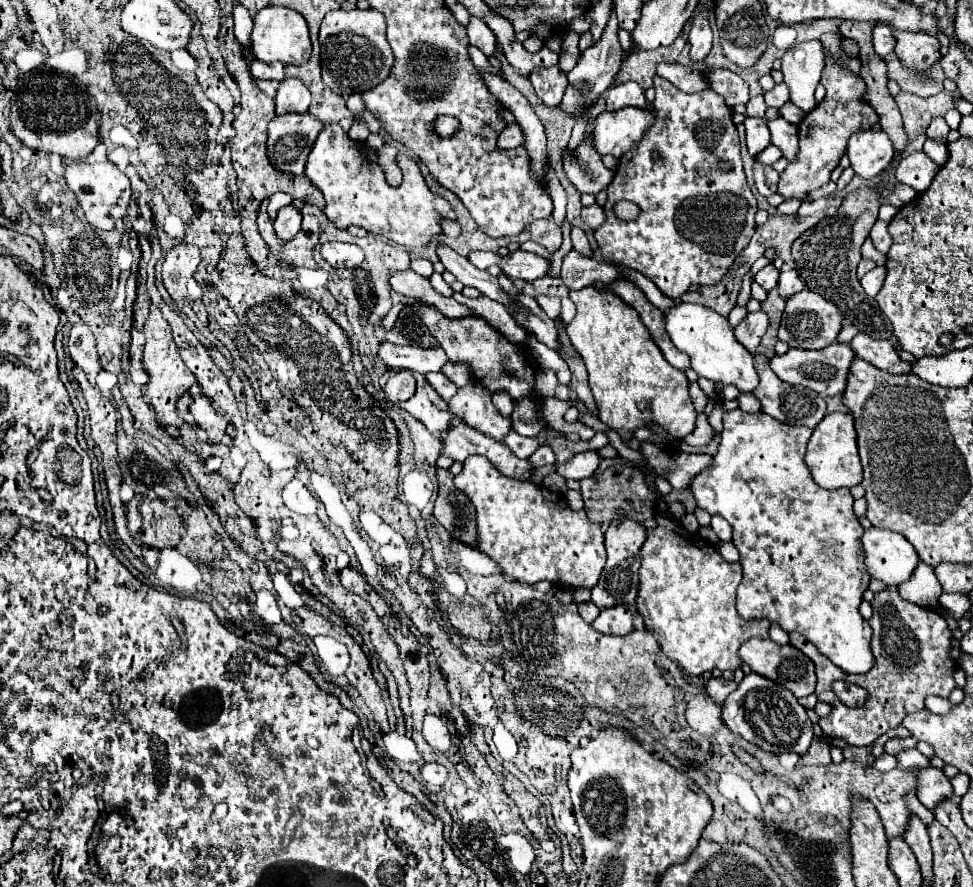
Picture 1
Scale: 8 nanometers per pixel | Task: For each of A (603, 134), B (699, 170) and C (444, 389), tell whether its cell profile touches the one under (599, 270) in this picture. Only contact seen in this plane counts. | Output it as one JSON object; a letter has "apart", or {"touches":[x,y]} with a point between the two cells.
{"A":"apart","B":{"touches":[606,261]},"C":"apart"}

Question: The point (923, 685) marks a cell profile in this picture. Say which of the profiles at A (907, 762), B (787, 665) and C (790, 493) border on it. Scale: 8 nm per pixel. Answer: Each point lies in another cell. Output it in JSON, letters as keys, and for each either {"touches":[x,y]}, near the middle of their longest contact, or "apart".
{"A":"apart","B":{"touches":[810,660]},"C":{"touches":[832,661]}}

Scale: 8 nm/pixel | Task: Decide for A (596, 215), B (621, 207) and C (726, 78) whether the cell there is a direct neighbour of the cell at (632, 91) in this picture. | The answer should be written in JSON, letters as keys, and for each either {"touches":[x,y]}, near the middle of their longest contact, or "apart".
{"A":"apart","B":"apart","C":"apart"}

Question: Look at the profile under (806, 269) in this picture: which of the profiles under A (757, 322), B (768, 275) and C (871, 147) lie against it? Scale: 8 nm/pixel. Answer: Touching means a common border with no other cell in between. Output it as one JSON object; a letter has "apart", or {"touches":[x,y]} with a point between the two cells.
{"A":"apart","B":"apart","C":{"touches":[885,168]}}

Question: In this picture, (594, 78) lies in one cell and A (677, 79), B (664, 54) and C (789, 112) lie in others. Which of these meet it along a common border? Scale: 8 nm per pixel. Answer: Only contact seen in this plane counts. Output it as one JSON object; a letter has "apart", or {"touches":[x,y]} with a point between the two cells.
{"A":"apart","B":{"touches":[619,70]},"C":"apart"}

